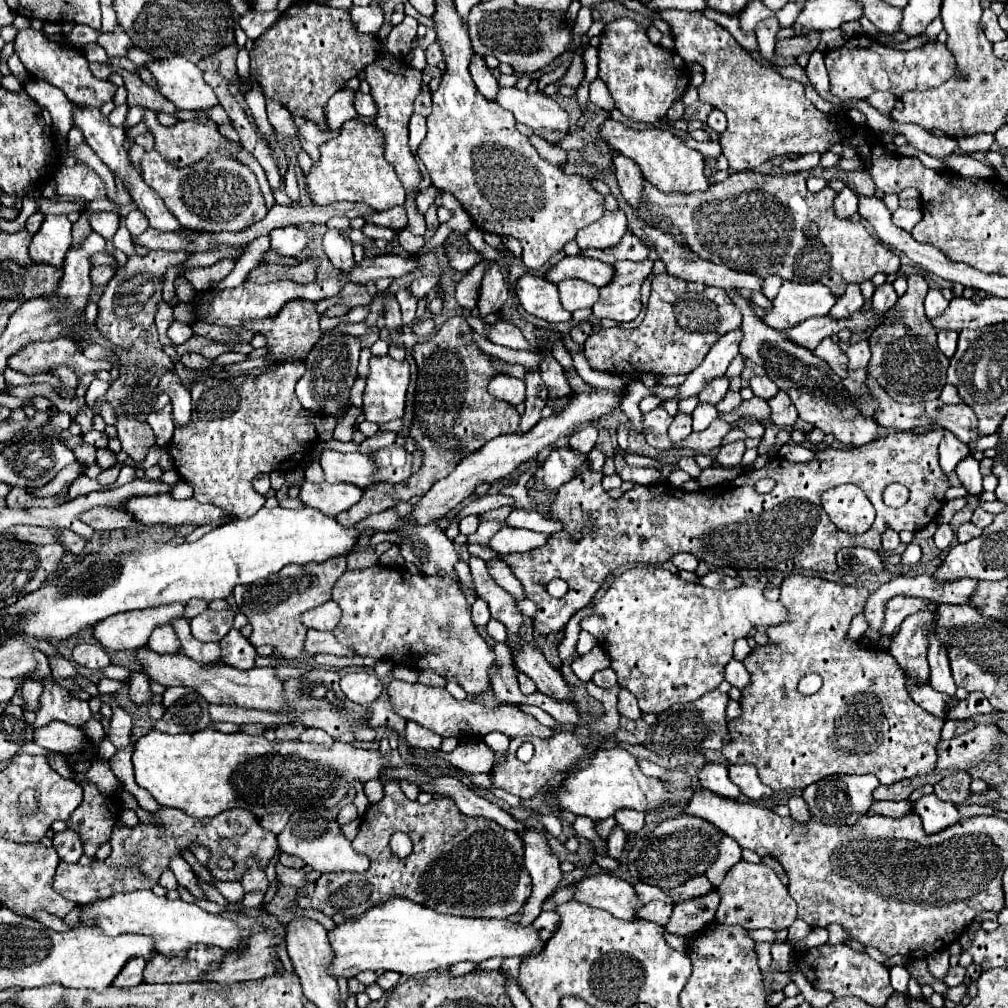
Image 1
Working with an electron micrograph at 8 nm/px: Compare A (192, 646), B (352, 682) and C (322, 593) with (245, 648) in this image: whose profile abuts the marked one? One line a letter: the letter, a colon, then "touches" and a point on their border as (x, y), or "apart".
A: touches (221, 652)
B: apart
C: touches (250, 643)

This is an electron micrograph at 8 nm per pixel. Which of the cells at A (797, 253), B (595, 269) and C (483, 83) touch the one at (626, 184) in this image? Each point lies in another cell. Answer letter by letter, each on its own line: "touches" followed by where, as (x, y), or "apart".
A: touches (640, 194)
B: apart
C: apart

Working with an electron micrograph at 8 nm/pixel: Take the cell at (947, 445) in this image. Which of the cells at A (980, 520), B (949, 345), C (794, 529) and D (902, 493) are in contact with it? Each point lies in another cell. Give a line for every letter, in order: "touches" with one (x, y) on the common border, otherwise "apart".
A: apart
B: apart
C: touches (938, 458)
D: apart

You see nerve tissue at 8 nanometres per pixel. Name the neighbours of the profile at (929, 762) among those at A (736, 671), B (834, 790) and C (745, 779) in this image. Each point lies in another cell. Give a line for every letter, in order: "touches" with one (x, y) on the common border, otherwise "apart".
A: touches (748, 673)
B: touches (845, 774)
C: touches (756, 773)

